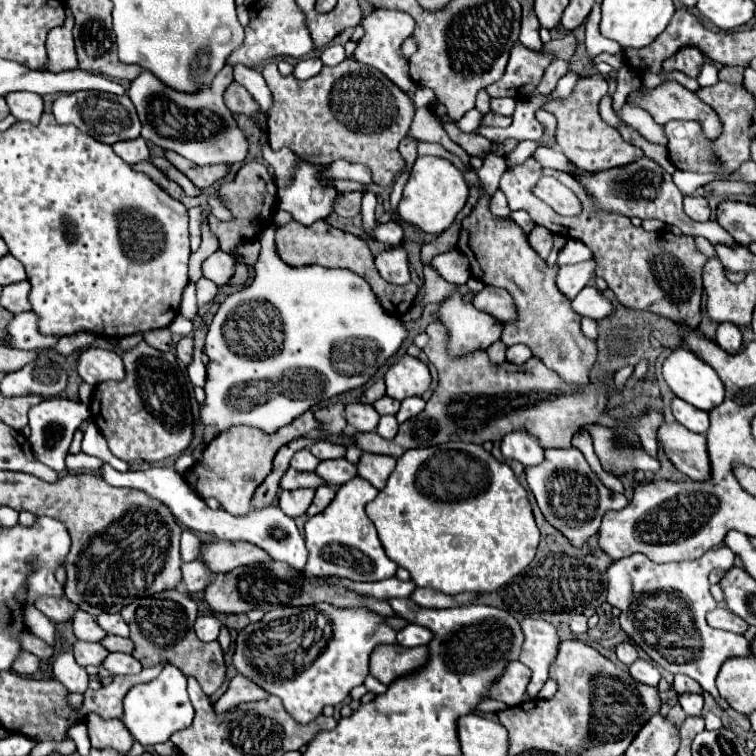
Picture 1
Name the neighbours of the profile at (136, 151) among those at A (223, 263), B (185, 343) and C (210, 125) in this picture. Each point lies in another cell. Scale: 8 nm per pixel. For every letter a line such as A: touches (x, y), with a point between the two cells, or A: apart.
A: apart
B: apart
C: touches (145, 140)

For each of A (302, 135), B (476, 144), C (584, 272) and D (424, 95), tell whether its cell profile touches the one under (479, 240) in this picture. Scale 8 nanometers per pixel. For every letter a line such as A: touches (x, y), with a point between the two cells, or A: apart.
A: touches (411, 121)
B: touches (453, 140)
C: touches (559, 287)
D: touches (424, 106)

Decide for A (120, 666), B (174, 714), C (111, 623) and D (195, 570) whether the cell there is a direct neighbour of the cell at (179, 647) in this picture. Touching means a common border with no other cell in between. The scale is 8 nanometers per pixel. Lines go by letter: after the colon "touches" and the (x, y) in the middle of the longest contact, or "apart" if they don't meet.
A: touches (137, 660)
B: touches (177, 668)
C: touches (127, 624)
D: touches (187, 593)

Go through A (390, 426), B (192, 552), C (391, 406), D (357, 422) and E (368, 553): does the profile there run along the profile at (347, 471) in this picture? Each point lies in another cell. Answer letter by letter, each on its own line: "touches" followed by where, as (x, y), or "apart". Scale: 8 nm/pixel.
A: apart
B: apart
C: apart
D: apart
E: touches (347, 481)

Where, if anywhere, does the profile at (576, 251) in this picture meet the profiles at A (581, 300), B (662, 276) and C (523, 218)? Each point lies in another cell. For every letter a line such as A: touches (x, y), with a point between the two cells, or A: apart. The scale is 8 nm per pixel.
A: apart
B: touches (582, 242)
C: apart

